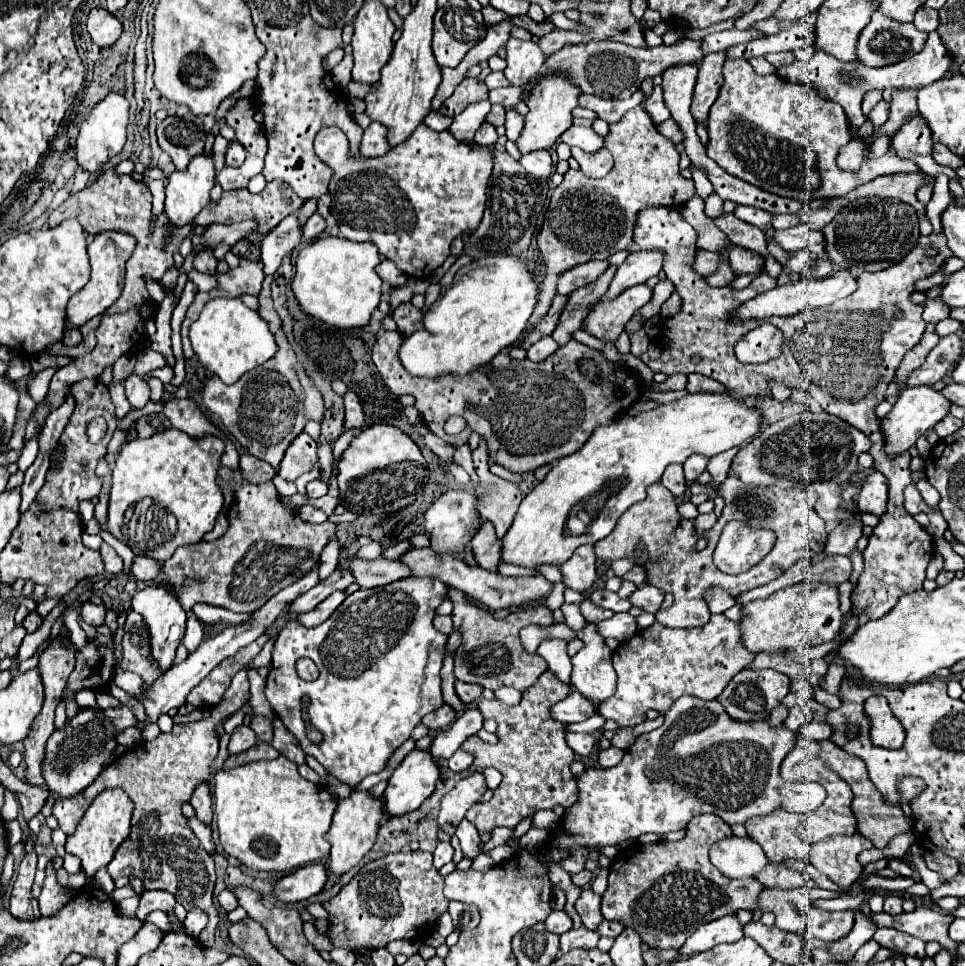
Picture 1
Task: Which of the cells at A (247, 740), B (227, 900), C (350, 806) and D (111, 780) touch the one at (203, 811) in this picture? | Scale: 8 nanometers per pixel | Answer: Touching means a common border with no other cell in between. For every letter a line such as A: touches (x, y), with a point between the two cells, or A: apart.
A: apart
B: apart
C: apart
D: touches (193, 789)

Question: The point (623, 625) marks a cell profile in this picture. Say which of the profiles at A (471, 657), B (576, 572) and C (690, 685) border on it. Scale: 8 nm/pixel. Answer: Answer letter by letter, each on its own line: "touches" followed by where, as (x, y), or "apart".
A: apart
B: apart
C: touches (630, 637)

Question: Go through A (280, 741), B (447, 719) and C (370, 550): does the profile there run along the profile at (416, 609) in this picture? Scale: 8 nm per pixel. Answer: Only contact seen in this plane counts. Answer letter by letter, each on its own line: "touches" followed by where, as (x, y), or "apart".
A: touches (292, 733)
B: touches (431, 712)
C: apart

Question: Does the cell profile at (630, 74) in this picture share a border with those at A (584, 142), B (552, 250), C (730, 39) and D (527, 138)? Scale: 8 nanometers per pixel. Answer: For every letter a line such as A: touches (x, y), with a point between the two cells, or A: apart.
A: apart
B: touches (643, 80)
C: touches (701, 48)
D: touches (568, 75)

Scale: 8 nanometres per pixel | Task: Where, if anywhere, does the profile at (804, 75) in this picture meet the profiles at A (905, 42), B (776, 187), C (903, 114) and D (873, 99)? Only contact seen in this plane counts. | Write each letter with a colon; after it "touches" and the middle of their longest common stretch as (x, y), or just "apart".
A: touches (894, 62)
B: touches (819, 95)
C: touches (904, 90)
D: touches (870, 90)

